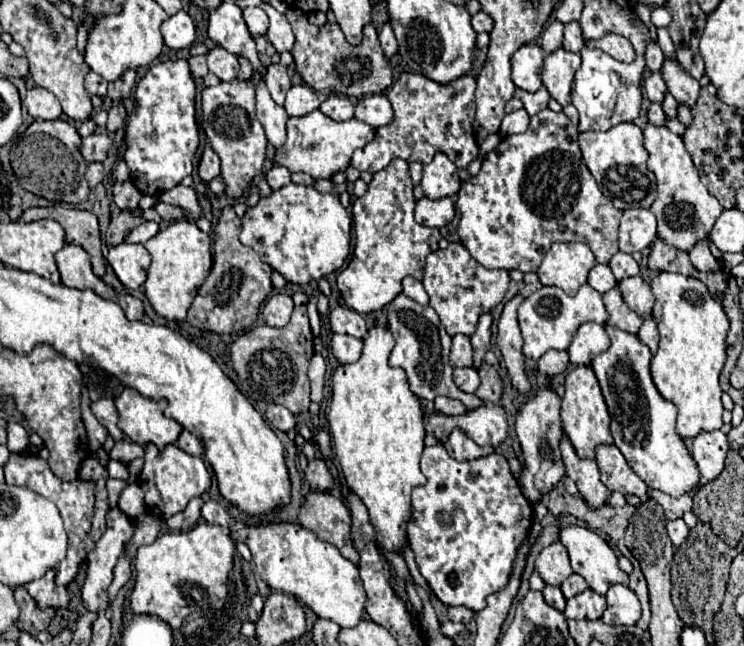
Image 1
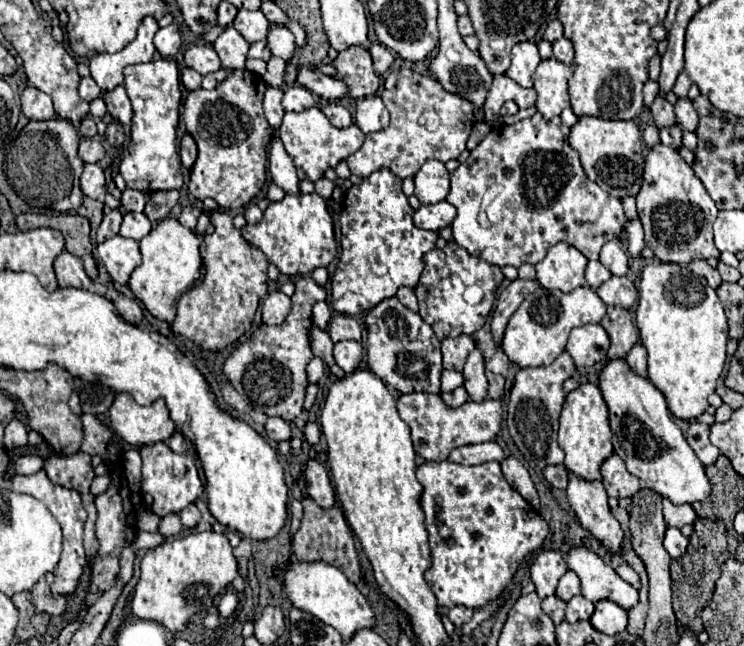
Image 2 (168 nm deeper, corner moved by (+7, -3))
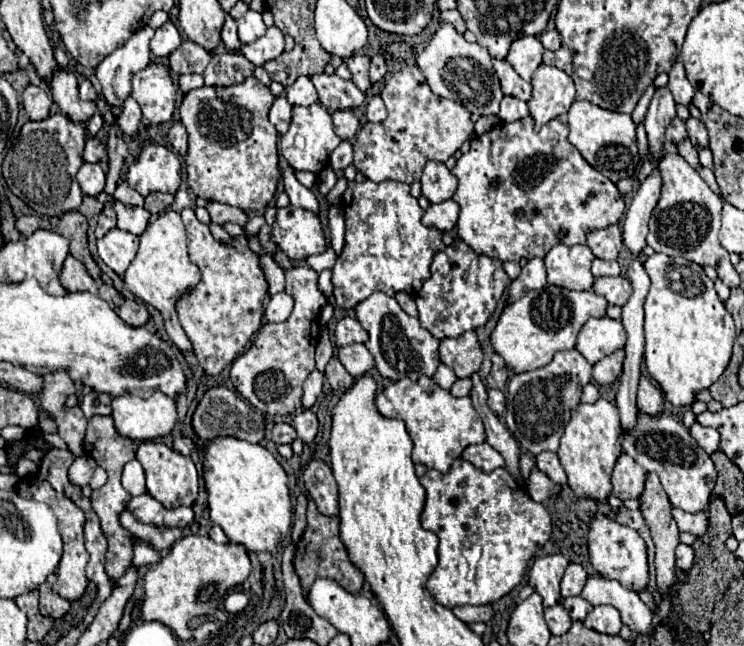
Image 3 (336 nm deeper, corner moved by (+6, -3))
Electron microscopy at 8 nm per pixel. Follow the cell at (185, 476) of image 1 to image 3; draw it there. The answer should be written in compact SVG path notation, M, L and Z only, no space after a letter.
M143 442L137 448L137 460L141 462L145 476L147 476L147 492L165 504L165 508L175 508L175 506L191 506L197 498L197 468L191 458L175 452L173 448L165 446L163 442Z

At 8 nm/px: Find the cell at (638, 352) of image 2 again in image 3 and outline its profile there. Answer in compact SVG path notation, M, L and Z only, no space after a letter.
M641 378L641 382L639 382L637 406L639 406L639 412L645 414L645 416L659 416L659 414L663 414L663 396L651 384L651 380L647 380L647 378Z

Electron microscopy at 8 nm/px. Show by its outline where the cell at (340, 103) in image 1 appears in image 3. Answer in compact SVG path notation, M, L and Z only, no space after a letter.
M351 110L333 112L333 124L335 124L335 134L343 140L353 140L359 130L359 120Z

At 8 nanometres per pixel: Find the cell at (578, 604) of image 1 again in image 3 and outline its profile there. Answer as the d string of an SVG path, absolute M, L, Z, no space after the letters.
M571 596L563 600L563 608L569 612L571 620L585 620L585 616L593 610L593 606L581 598L581 596Z

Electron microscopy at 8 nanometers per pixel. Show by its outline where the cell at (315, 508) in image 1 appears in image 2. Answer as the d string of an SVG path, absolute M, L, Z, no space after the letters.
M302 498L302 506L304 506L304 518L292 540L292 554L296 556L296 560L328 560L328 564L340 568L348 576L348 580L358 584L362 578L360 562L354 548L352 532L346 524L342 510L336 506L320 508L312 498Z

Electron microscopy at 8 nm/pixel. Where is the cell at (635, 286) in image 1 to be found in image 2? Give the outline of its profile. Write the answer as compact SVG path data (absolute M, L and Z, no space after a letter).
M612 276L608 282L604 282L596 294L604 300L604 304L612 304L612 306L620 306L620 308L632 308L638 300L638 290L634 286L634 282L626 276L618 278Z

